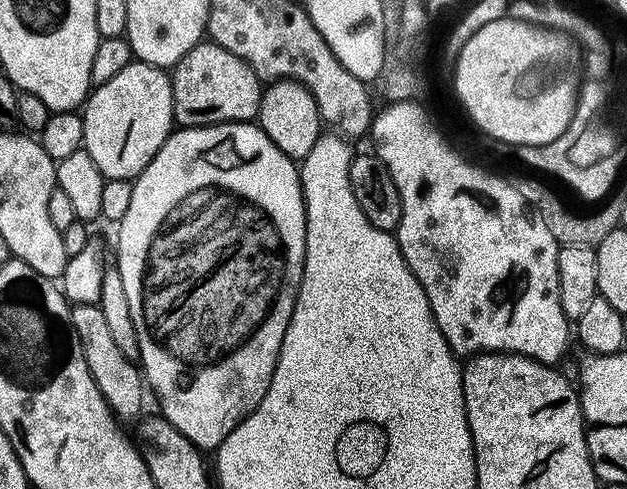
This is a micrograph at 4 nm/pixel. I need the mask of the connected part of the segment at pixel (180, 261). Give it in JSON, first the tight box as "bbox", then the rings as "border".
{"bbox":[116,122,306,450],"border":[[[254,122],[209,124],[203,128],[179,127],[171,132],[169,138],[164,142],[164,146],[160,146],[160,150],[156,150],[152,162],[148,162],[148,166],[142,173],[134,177],[132,181],[132,202],[128,205],[128,211],[125,212],[124,218],[117,221],[116,228],[118,228],[118,261],[116,261],[116,267],[120,274],[120,282],[124,282],[124,290],[128,297],[128,310],[132,313],[132,323],[136,326],[138,360],[140,361],[141,371],[144,373],[145,383],[148,385],[149,391],[151,388],[158,395],[158,404],[162,407],[159,408],[161,415],[165,416],[168,422],[172,422],[172,426],[176,426],[176,430],[180,430],[180,434],[184,434],[184,438],[191,440],[197,448],[216,450],[224,442],[224,438],[228,438],[228,434],[232,434],[232,430],[236,430],[236,426],[240,426],[240,422],[244,422],[244,418],[248,418],[248,414],[252,414],[252,410],[256,410],[256,406],[260,406],[264,394],[268,394],[268,382],[272,382],[272,374],[276,370],[280,346],[284,342],[284,334],[288,330],[288,322],[292,318],[296,298],[300,294],[300,282],[304,274],[304,258],[306,257],[306,203],[302,197],[302,177],[299,165],[292,158],[288,158],[288,154],[284,154],[284,150],[278,149],[276,142],[272,142],[272,138],[268,138],[268,134],[264,134],[264,130]]]}

